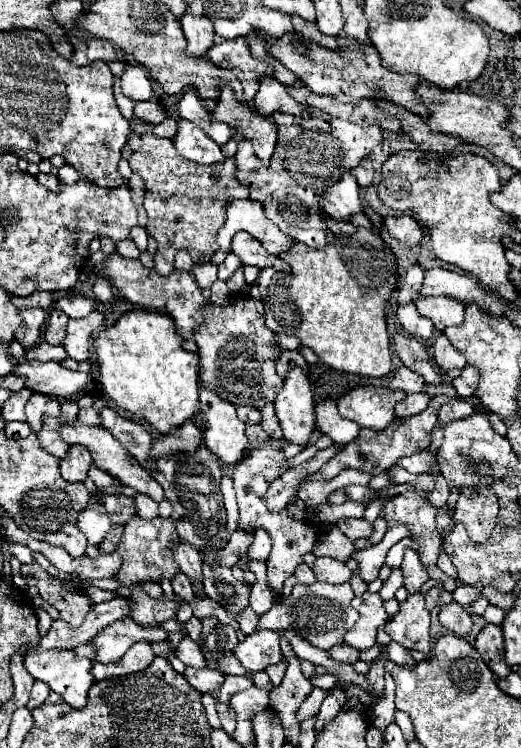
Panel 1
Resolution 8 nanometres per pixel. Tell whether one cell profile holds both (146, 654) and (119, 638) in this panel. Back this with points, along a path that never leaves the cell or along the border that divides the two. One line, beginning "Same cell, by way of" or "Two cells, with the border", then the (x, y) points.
Two cells, with the border (94, 662), (102, 664), (118, 661), (138, 641), (144, 640), (151, 644)

